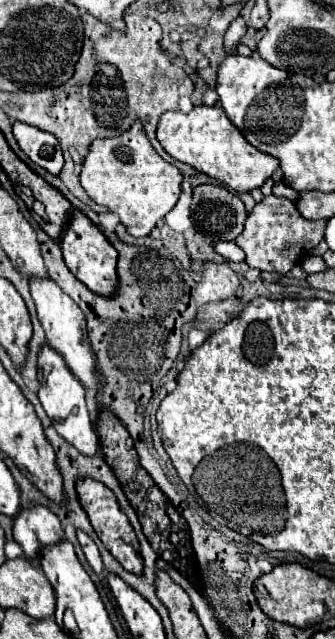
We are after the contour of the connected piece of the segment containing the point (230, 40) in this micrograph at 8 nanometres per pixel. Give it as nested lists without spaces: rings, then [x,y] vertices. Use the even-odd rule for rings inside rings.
[[[236,18],[230,24],[230,28],[226,30],[226,34],[224,34],[224,50],[226,50],[226,54],[230,54],[230,50],[234,46],[238,46],[238,42],[240,42],[240,38],[244,34],[246,34],[246,22],[242,18]]]

